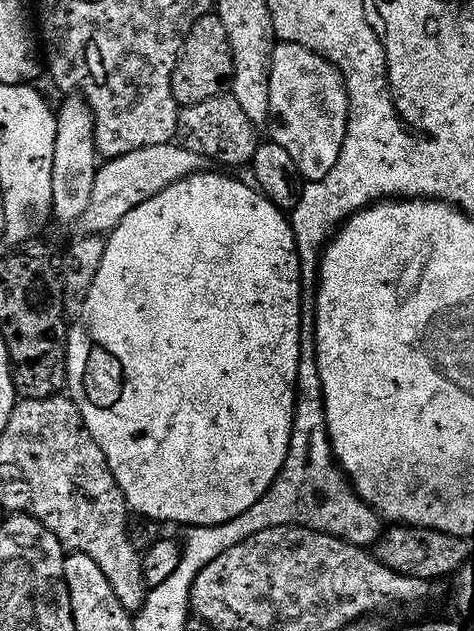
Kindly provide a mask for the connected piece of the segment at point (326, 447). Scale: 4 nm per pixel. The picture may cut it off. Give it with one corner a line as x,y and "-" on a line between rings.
307,337
303,340
303,352
299,354
299,381
291,444
283,468
261,497
257,508
257,527
261,531
274,527
308,527
310,531
320,531
343,539
354,547
367,549
382,536
385,527
379,512
372,510
358,495
331,454
322,397
315,364
315,341

